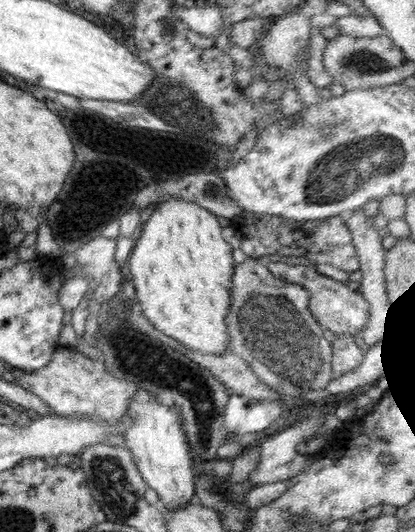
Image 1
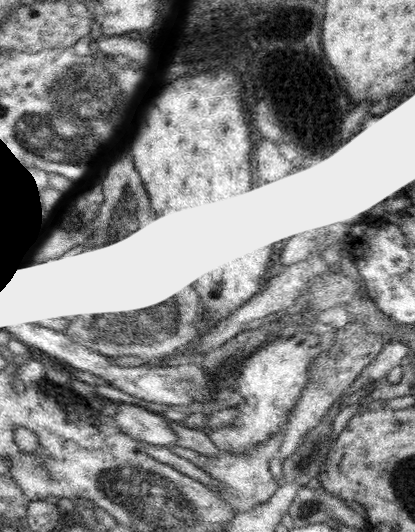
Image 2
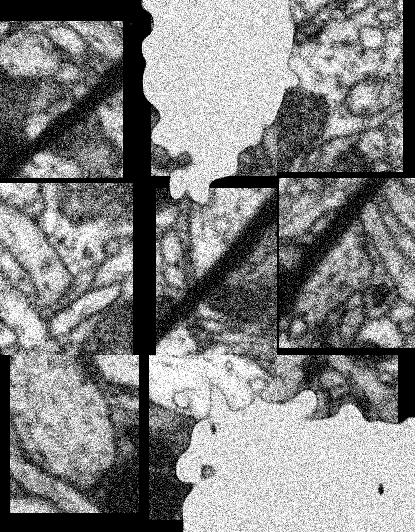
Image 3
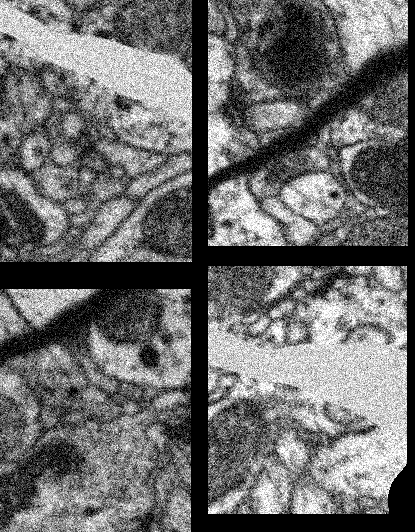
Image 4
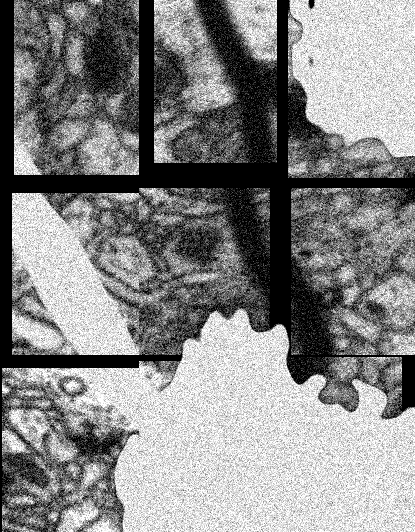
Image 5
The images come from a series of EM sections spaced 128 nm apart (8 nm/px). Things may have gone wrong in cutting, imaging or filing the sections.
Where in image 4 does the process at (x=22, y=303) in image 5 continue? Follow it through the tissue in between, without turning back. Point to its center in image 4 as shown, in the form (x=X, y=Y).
(x=301, y=232)

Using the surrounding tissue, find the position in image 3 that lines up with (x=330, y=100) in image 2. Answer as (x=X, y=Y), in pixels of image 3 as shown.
(x=114, y=504)

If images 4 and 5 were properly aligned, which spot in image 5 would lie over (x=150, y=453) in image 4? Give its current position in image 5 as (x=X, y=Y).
(x=364, y=233)

